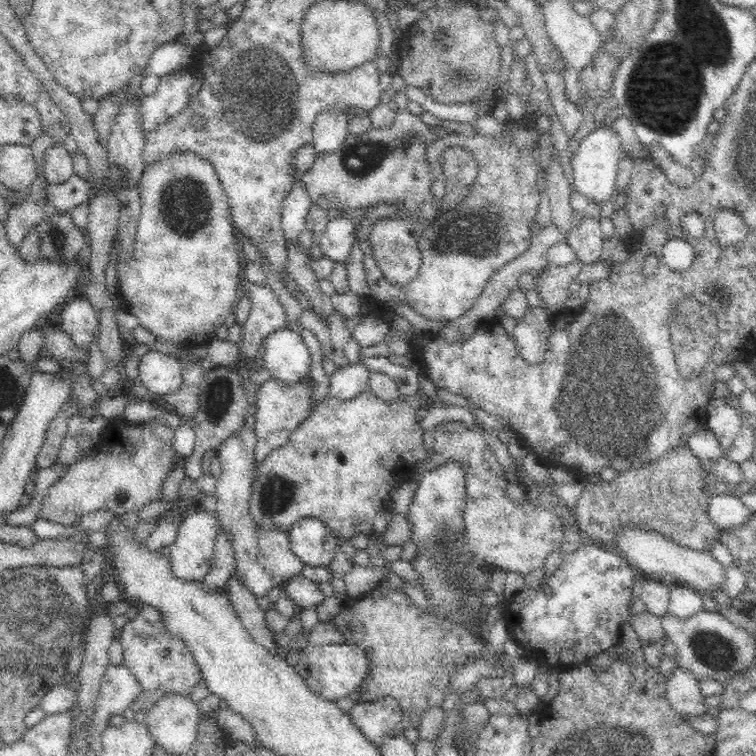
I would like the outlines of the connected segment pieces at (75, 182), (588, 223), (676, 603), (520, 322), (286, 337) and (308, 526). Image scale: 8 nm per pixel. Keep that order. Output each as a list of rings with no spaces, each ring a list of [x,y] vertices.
[[[74,174],[65,184],[50,185],[48,199],[59,214],[69,213],[77,206],[90,202],[94,188],[90,188],[87,181],[82,181]]]
[[[593,217],[572,228],[567,234],[567,244],[574,253],[575,261],[582,268],[600,262],[602,244],[604,244],[600,231],[600,219]]]
[[[670,582],[669,609],[680,620],[692,618],[703,610],[703,597],[692,587],[677,582]]]
[[[529,307],[522,318],[518,318],[513,329],[513,340],[517,352],[530,363],[539,363],[548,348],[550,316],[542,308]]]
[[[280,329],[270,334],[263,360],[272,371],[275,381],[288,386],[304,382],[310,376],[312,358],[298,331]]]
[[[316,518],[301,519],[290,528],[288,538],[292,551],[306,566],[328,568],[342,550],[342,539],[332,534],[326,525]]]

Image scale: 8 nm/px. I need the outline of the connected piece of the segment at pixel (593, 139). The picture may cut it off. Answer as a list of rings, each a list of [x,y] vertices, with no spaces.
[[[598,127],[590,133],[576,150],[571,163],[572,173],[574,174],[574,191],[584,195],[590,203],[598,205],[600,208],[608,202],[614,202],[620,194],[617,178],[620,159],[624,157],[622,151],[620,135],[615,129]]]

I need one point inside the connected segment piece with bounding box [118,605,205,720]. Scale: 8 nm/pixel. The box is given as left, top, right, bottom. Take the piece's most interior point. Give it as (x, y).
(162, 664)

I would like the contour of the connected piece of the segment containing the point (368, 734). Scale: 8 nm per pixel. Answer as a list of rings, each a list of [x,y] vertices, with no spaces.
[[[386,697],[372,703],[356,704],[349,716],[352,725],[376,746],[385,736],[404,735],[402,709],[394,698]]]

